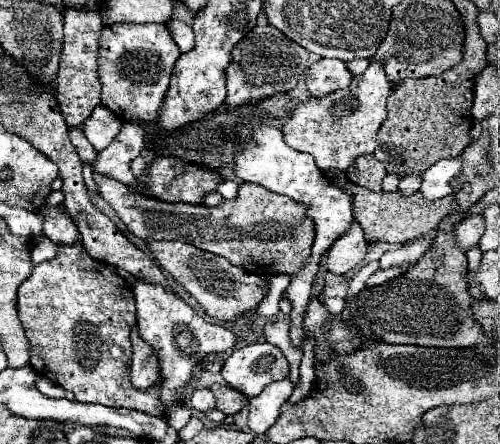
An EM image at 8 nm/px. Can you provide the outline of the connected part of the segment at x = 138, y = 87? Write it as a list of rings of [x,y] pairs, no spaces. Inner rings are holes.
[[[163,24],[105,26],[101,34],[101,56],[99,56],[103,106],[107,106],[119,120],[157,118],[169,88],[171,70],[179,56],[181,52]]]

